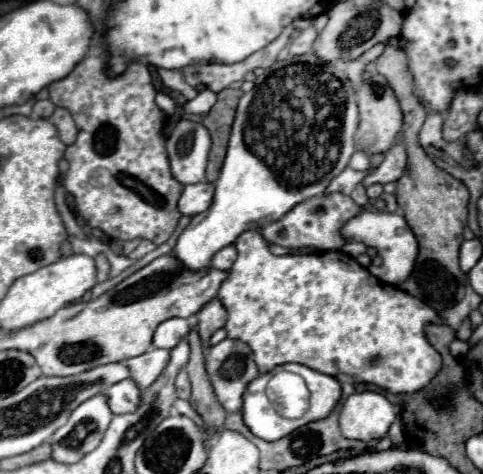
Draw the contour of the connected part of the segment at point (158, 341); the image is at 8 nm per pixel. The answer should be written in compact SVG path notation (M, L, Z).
M170 318L166 322L162 322L156 332L154 332L154 346L156 348L164 348L164 350L172 350L180 340L186 338L186 334L190 332L190 326L184 318Z

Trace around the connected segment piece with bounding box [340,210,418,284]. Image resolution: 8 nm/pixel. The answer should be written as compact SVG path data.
M362 210L358 216L350 218L342 230L340 236L346 242L364 242L366 246L376 248L376 252L382 258L380 266L372 265L368 267L370 273L386 282L386 284L400 284L408 278L408 274L414 268L414 260L418 256L418 242L414 238L414 232L408 228L404 216L396 214L396 212L370 212L370 210Z

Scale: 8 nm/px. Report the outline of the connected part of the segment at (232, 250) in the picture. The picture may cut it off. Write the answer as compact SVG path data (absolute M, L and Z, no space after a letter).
M230 244L230 246L222 248L222 250L212 258L210 266L212 266L212 268L218 268L218 270L230 270L232 264L234 264L234 260L236 260L236 254L238 254L238 252L236 252L236 246Z

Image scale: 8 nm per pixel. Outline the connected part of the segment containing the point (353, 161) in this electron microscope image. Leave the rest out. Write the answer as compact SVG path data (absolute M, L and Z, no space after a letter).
M354 152L352 158L350 158L350 164L348 164L352 170L370 170L370 158L366 152Z

